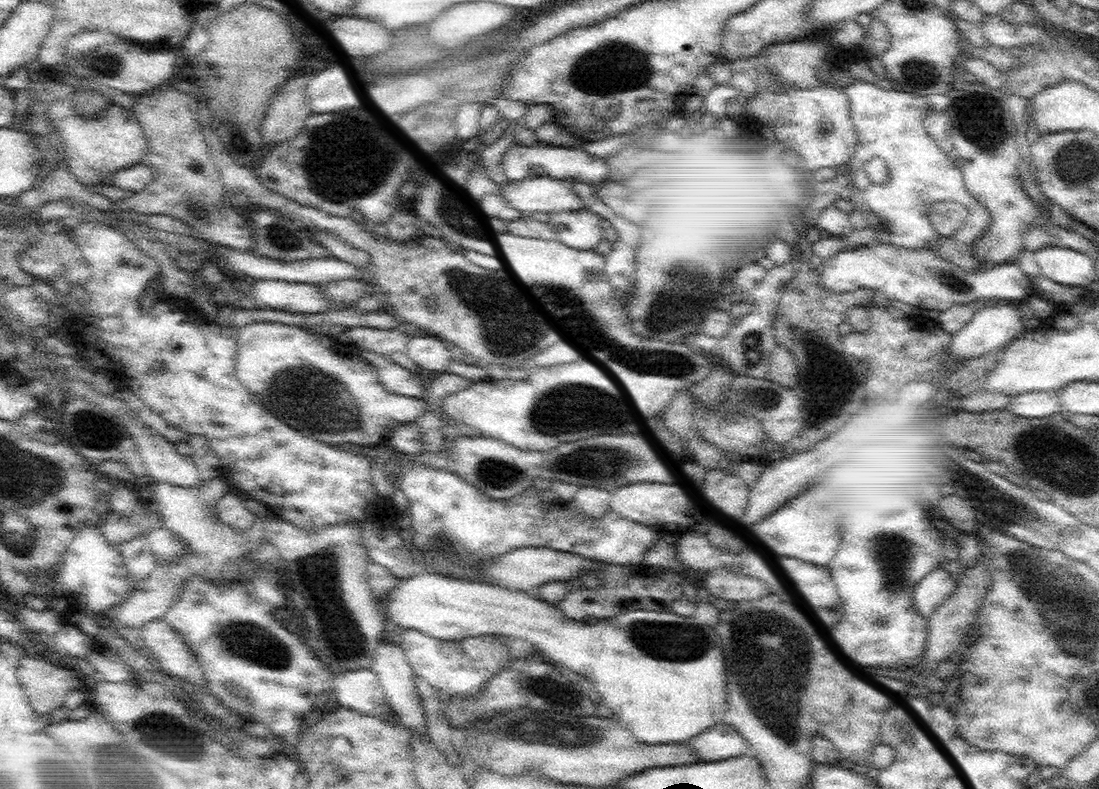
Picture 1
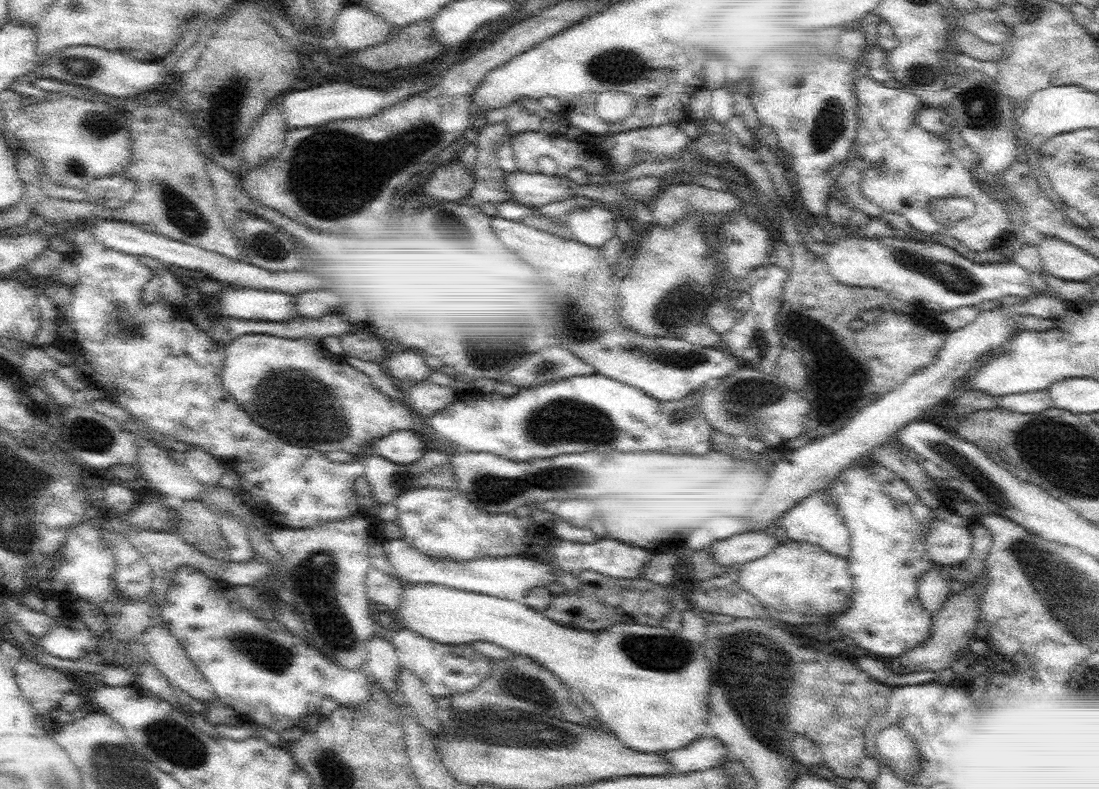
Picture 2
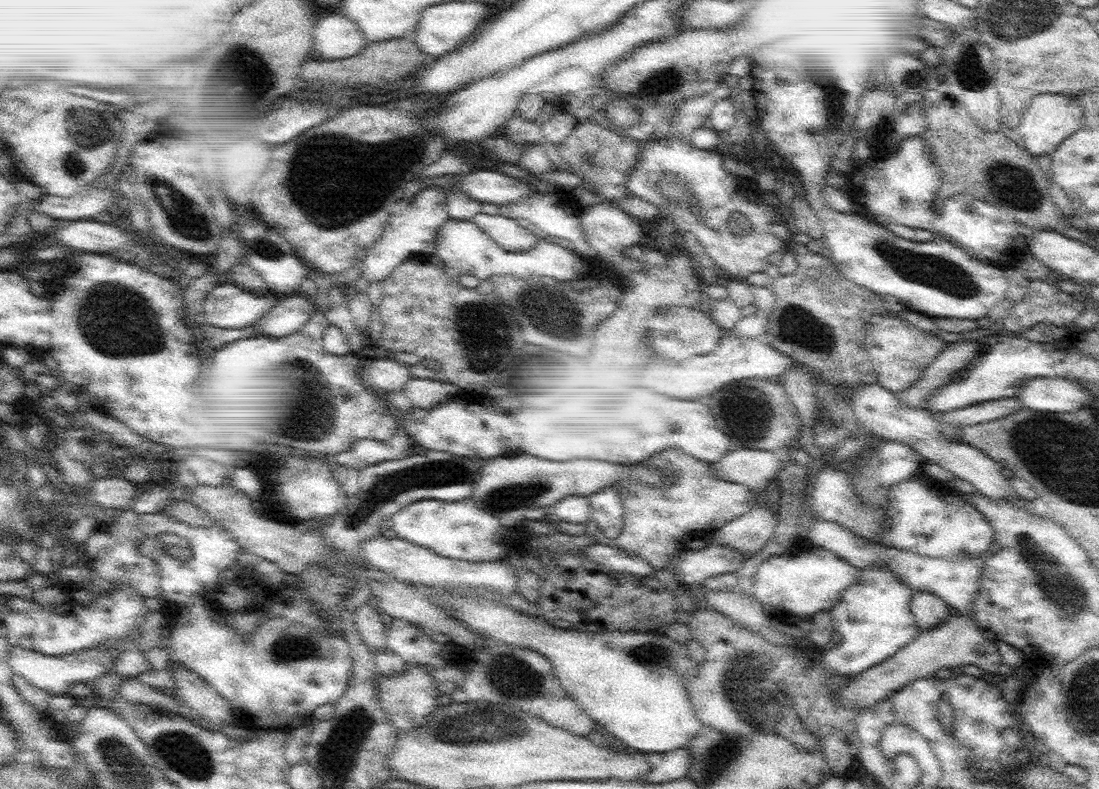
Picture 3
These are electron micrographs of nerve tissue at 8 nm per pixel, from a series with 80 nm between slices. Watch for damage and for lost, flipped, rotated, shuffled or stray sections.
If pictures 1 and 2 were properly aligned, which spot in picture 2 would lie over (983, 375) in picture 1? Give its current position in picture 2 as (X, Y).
(989, 370)

